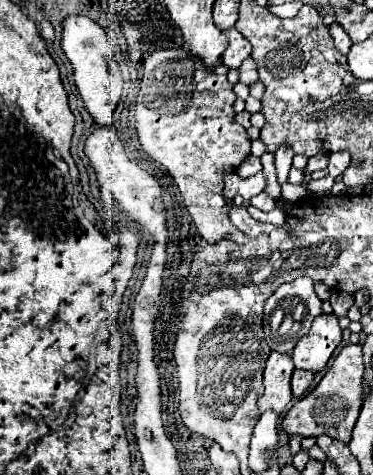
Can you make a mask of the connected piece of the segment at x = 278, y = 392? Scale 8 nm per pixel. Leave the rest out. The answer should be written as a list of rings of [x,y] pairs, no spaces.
[[[271,351],[269,359],[267,359],[267,367],[263,371],[263,387],[265,393],[263,397],[257,401],[257,407],[261,413],[265,411],[275,411],[277,415],[281,415],[287,405],[291,403],[293,395],[291,395],[291,373],[293,373],[293,361],[289,355]]]

